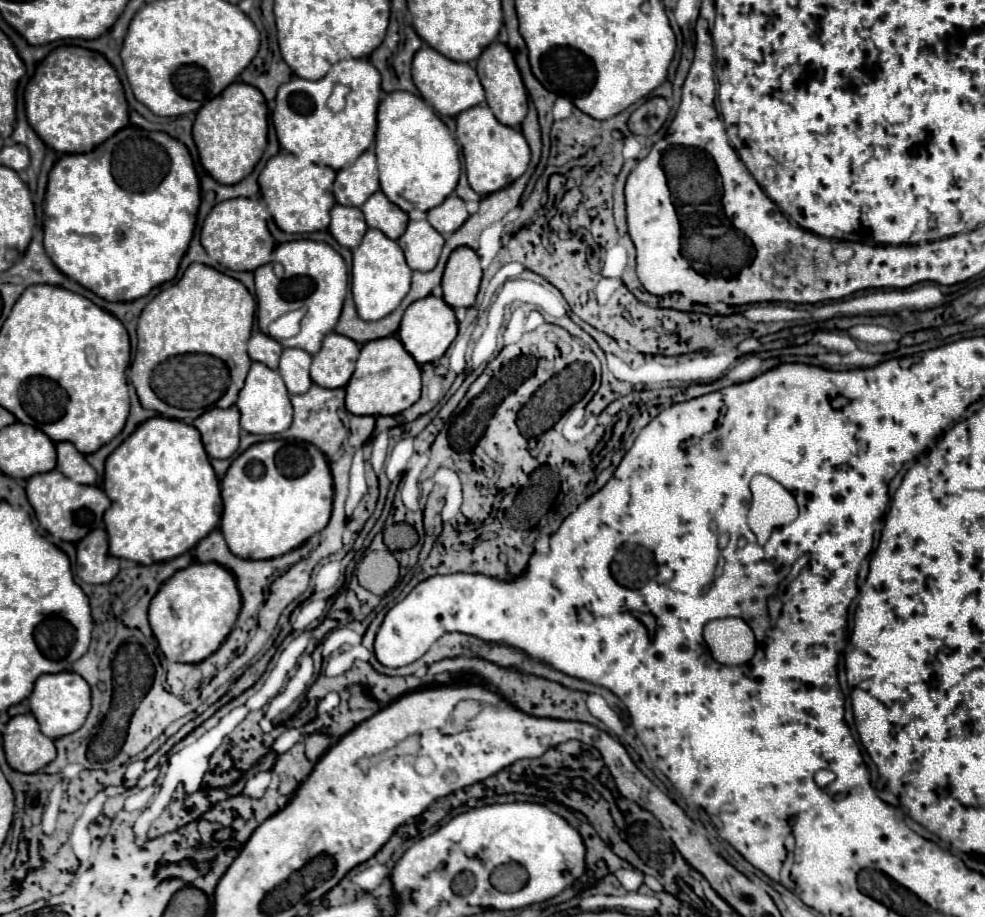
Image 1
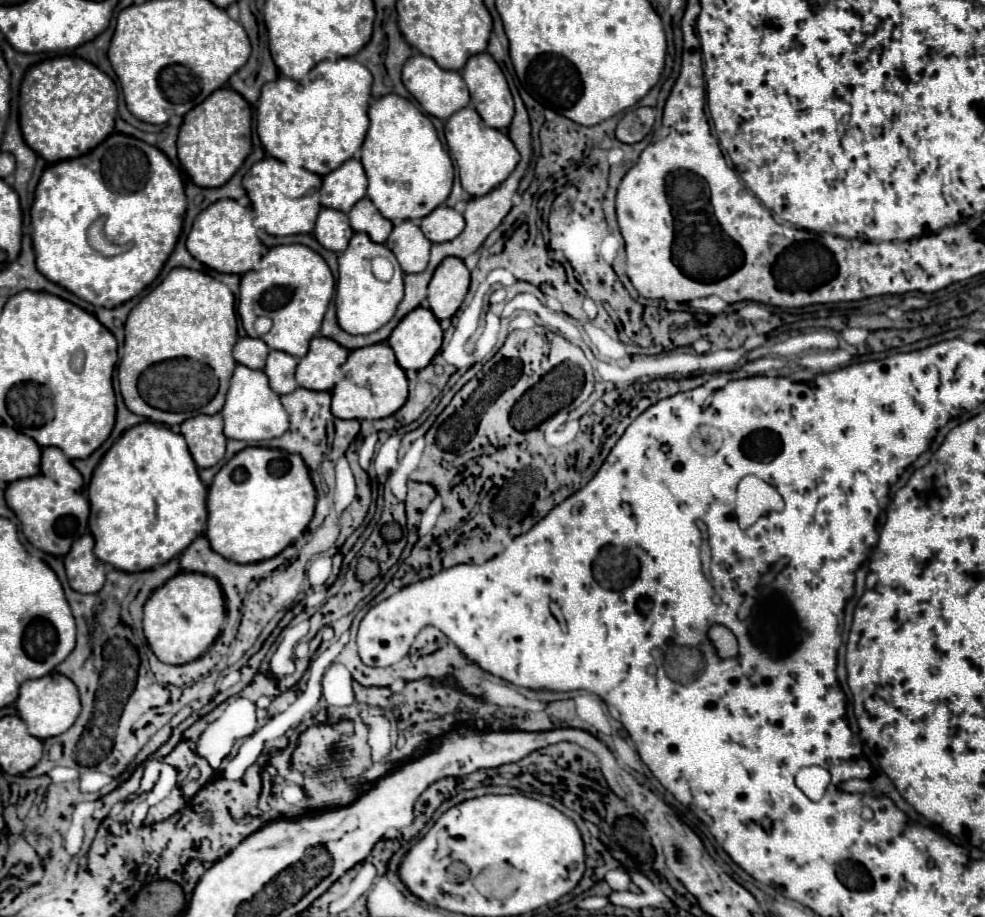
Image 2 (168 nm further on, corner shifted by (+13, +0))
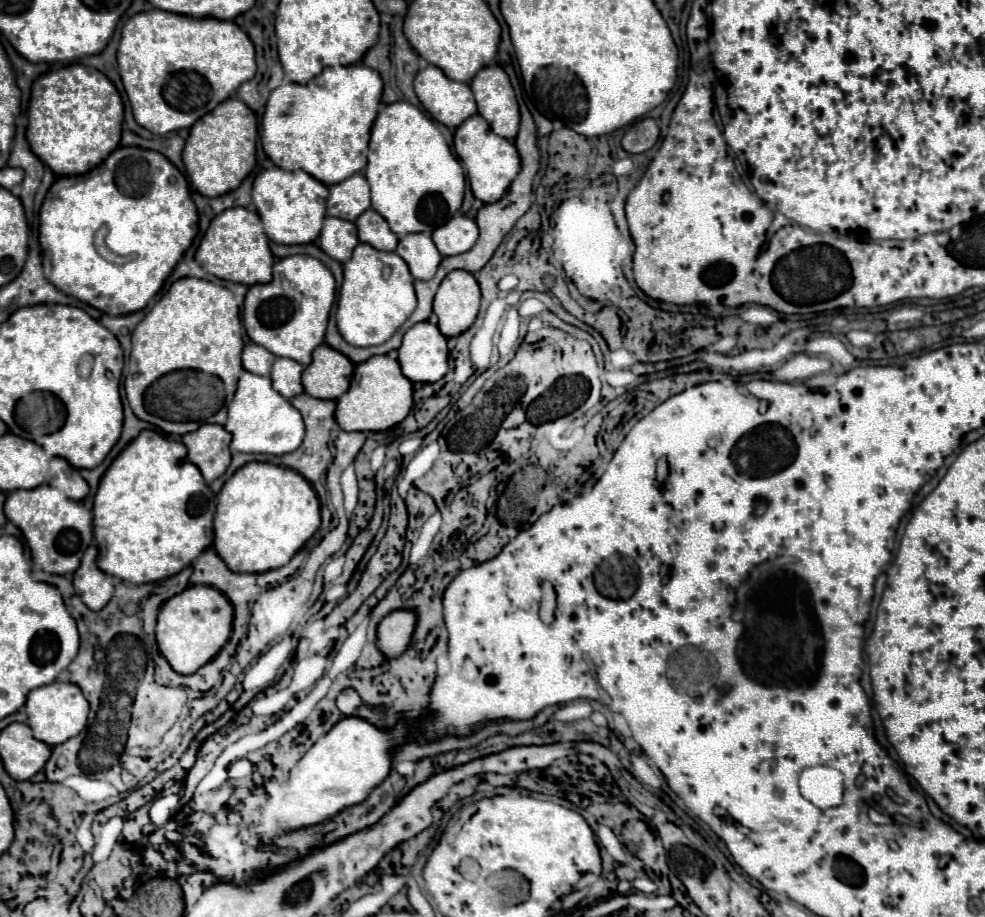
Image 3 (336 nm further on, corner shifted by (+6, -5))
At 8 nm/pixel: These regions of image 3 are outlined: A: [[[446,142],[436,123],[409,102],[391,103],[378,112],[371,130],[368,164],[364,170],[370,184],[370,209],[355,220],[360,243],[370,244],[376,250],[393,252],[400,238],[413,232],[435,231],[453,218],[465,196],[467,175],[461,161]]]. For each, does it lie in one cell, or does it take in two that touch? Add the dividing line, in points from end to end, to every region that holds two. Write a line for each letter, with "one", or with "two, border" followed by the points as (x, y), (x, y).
A: two, border (370, 208), (375, 209), (384, 218), (389, 228), (399, 238)

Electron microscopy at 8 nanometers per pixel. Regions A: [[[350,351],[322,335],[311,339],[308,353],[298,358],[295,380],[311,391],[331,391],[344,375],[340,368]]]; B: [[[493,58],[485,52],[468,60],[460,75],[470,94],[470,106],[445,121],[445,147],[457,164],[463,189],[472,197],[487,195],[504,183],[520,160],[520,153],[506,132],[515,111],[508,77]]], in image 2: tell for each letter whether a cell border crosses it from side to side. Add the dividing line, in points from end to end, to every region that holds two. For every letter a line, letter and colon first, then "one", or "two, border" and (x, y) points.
A: one
B: two, border (470, 106), (489, 126), (505, 132)

